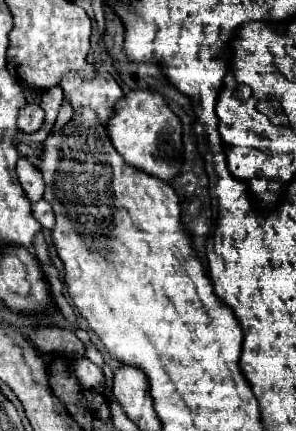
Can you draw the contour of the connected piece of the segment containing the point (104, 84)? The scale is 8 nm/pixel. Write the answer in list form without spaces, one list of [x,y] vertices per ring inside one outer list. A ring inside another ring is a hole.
[[[96,63],[96,71],[98,77],[90,83],[80,83],[78,77],[66,75],[66,79],[62,79],[62,89],[74,111],[88,107],[98,115],[102,125],[108,125],[114,115],[114,105],[124,99],[124,91],[102,65]]]

